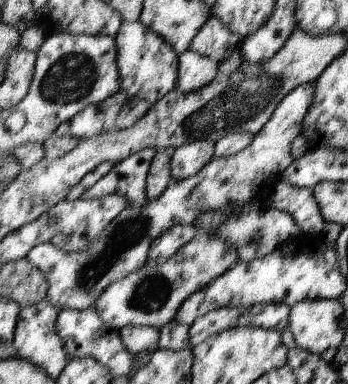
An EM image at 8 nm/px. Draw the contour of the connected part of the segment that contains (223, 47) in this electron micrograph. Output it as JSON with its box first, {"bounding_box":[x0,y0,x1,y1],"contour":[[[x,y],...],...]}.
{"bounding_box":[191,16,242,62],"contour":[[[212,16],[197,34],[191,49],[221,62],[242,46],[242,40],[241,36],[230,32],[221,20]]]}

